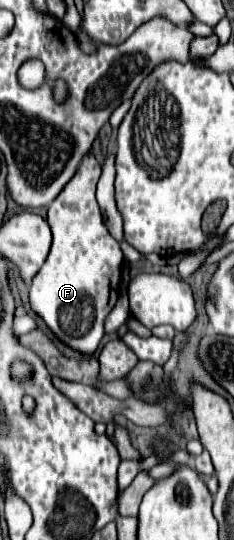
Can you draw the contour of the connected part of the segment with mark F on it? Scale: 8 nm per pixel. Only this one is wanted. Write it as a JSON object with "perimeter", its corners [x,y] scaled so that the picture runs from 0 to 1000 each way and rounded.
{"perimeter":[[[372,281],[321,326],[209,378],[201,411],[226,430],[226,456],[124,533],[141,578],[201,596],[252,630],[355,656],[397,656],[449,619],[449,593],[500,559],[483,507],[517,507],[526,485],[517,456],[457,430],[406,370],[423,326],[432,304],[397,281]]]}

